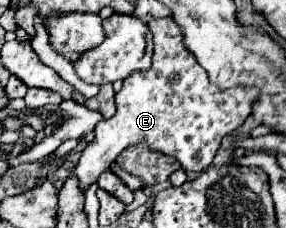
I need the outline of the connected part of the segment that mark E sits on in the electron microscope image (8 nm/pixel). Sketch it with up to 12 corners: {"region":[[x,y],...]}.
{"region":[[171,16],[75,168],[87,190],[127,146],[203,172],[257,90],[217,90]]}

